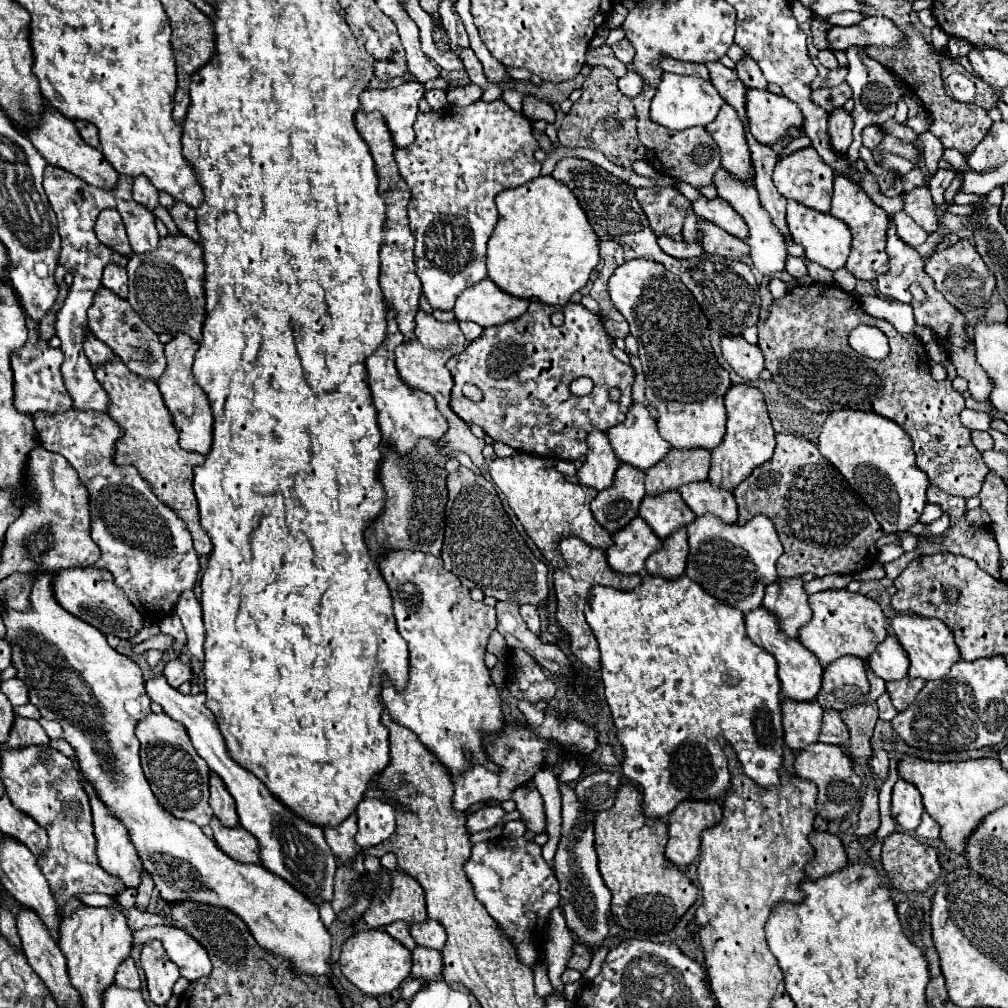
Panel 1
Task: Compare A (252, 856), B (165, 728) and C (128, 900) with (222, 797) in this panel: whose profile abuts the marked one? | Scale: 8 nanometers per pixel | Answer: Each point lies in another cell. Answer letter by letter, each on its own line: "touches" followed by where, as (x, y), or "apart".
A: touches (223, 825)
B: touches (209, 795)
C: apart

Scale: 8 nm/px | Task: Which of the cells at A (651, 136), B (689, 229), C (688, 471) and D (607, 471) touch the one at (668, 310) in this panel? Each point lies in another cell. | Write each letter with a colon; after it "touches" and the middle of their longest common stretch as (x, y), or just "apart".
A: apart
B: apart
C: touches (691, 449)
D: apart

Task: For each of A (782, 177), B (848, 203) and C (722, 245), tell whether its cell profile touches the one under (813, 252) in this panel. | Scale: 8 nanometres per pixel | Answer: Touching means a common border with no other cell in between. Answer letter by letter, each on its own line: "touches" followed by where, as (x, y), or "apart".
A: touches (807, 206)
B: touches (850, 233)
C: apart

